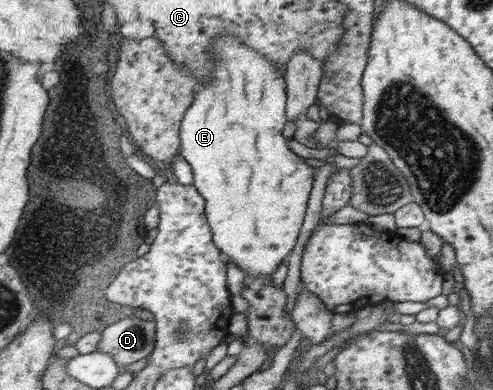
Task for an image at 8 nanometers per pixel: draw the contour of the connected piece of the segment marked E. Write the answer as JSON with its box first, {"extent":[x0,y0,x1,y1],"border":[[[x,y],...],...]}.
{"extent":[180,34,317,277],"border":[[[225,34],[219,35],[219,38],[213,42],[212,52],[214,53],[214,71],[208,77],[208,81],[200,81],[199,88],[196,90],[195,102],[193,106],[187,110],[182,126],[180,129],[180,138],[182,146],[180,147],[181,155],[193,166],[195,174],[194,184],[201,192],[201,195],[206,199],[206,213],[208,216],[209,225],[212,227],[212,234],[217,248],[234,261],[245,273],[250,277],[267,277],[271,276],[279,269],[279,265],[283,261],[287,261],[291,253],[298,245],[298,237],[304,226],[305,218],[308,213],[308,202],[312,196],[312,189],[315,185],[315,173],[317,169],[307,165],[303,158],[299,157],[291,151],[289,147],[289,139],[283,137],[283,129],[287,125],[288,120],[288,95],[285,69],[277,68],[268,57],[262,55],[258,51],[244,45],[241,38]]]}

